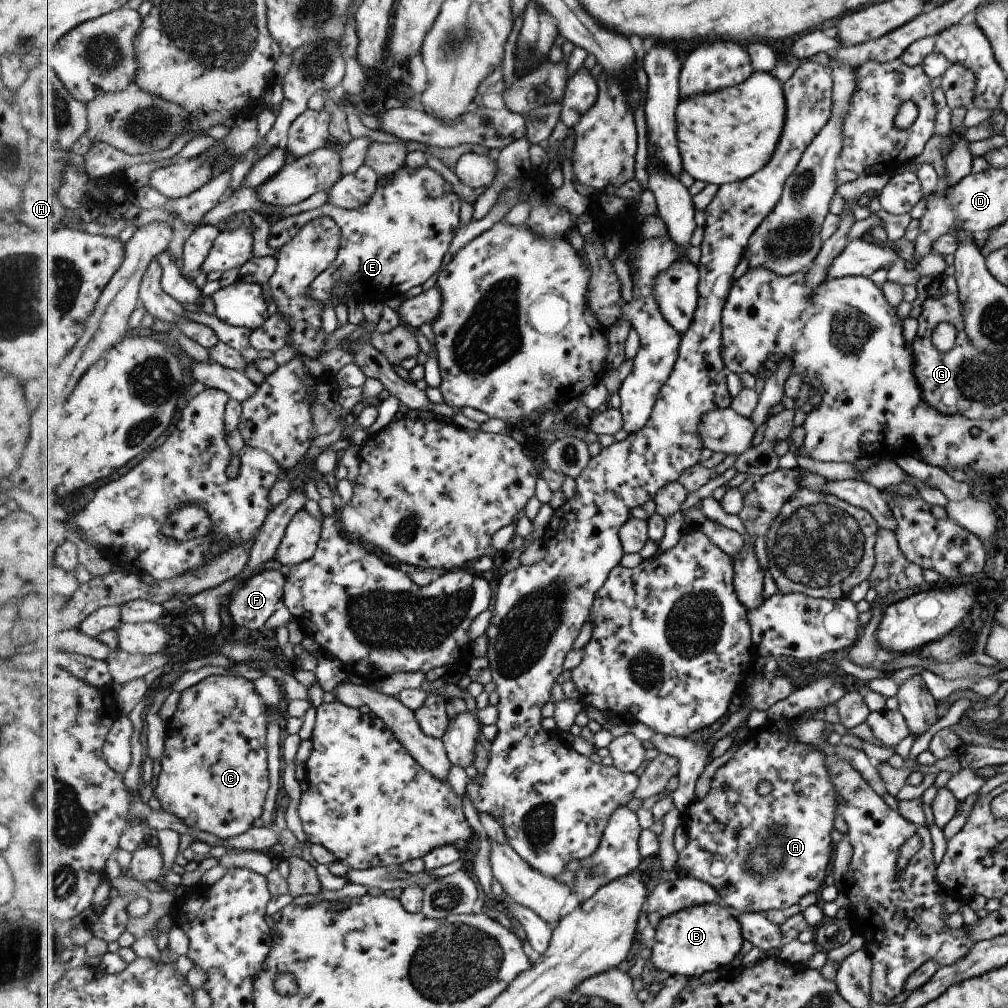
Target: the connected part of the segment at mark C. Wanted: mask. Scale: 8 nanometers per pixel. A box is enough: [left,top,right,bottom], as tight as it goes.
[153,675,270,840]

